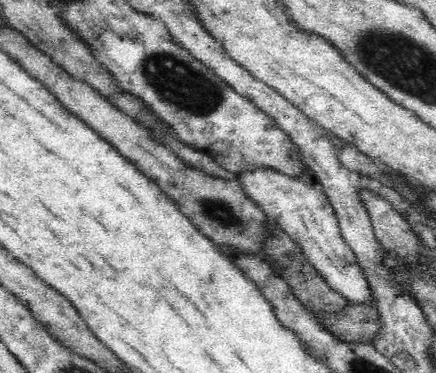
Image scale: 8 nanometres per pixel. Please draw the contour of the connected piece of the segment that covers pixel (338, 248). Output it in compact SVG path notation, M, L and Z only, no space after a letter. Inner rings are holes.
M258 167L252 171L236 172L236 180L242 184L245 193L268 214L274 226L279 231L286 232L299 245L312 267L332 291L342 294L348 302L368 302L377 309L377 301L369 288L363 267L342 237L338 219L323 192L322 184L308 167L304 169L304 173L306 174L288 176L274 168Z

